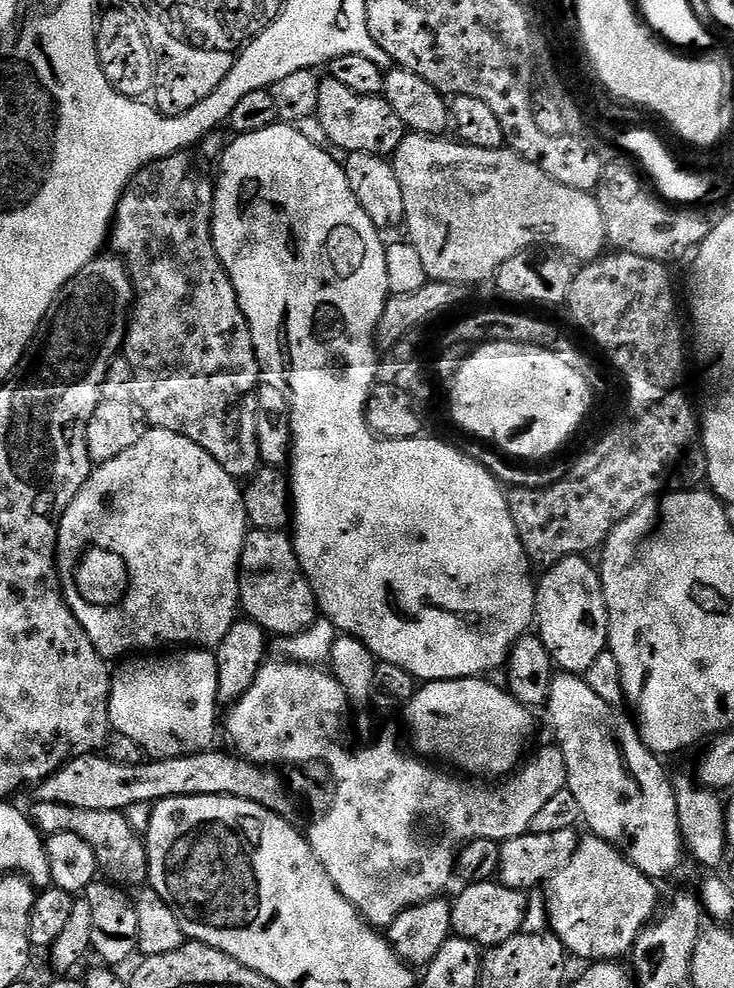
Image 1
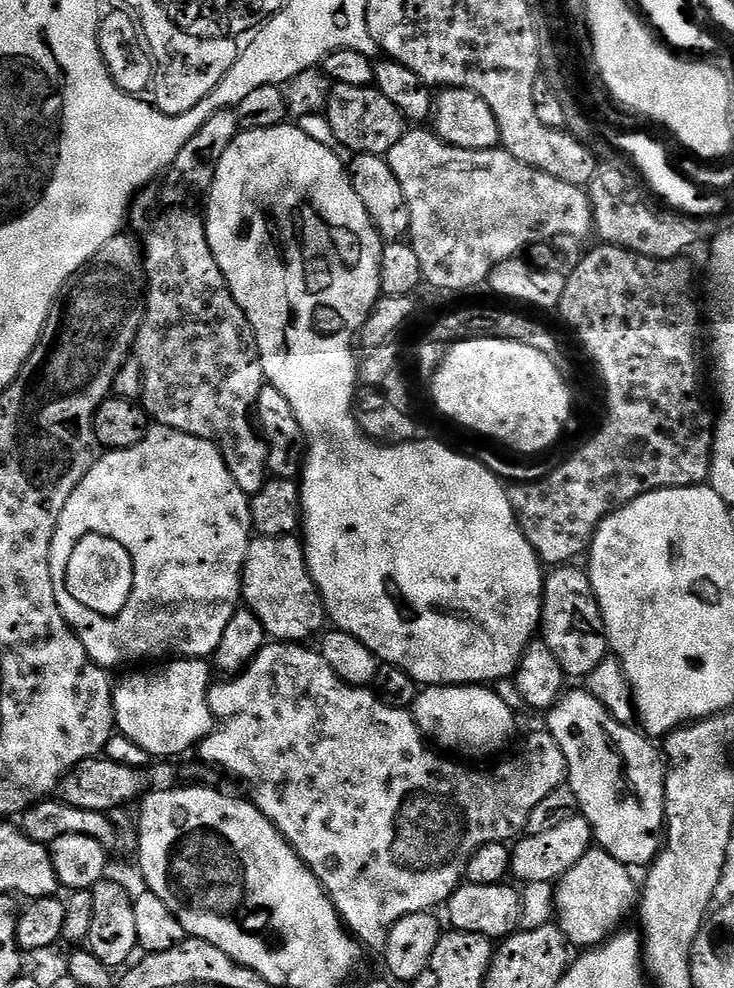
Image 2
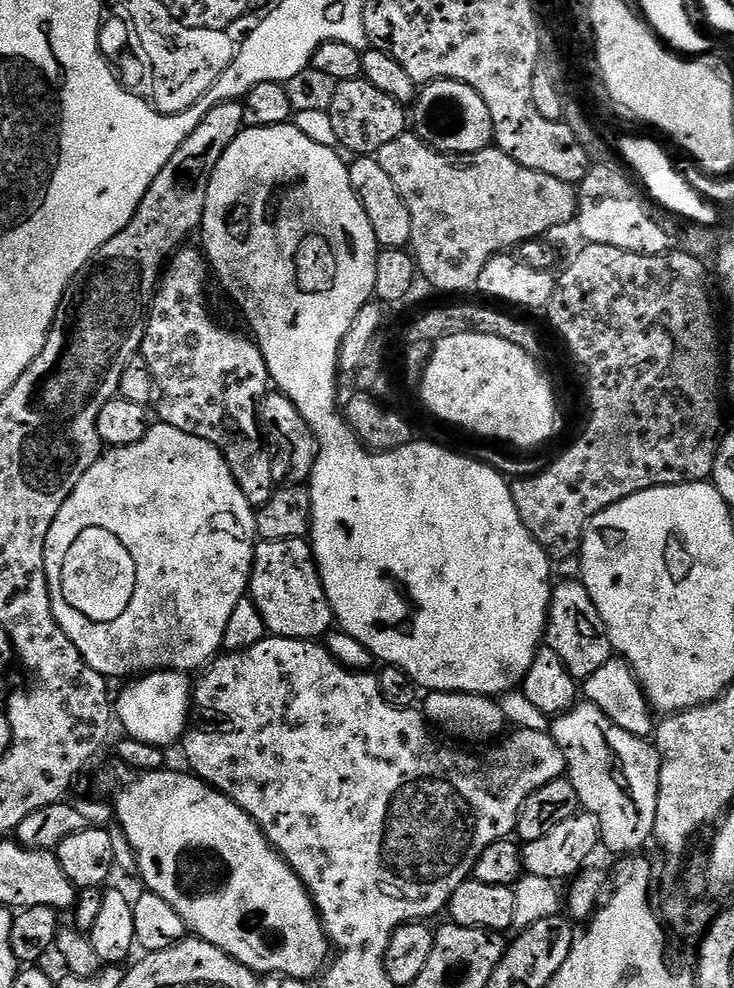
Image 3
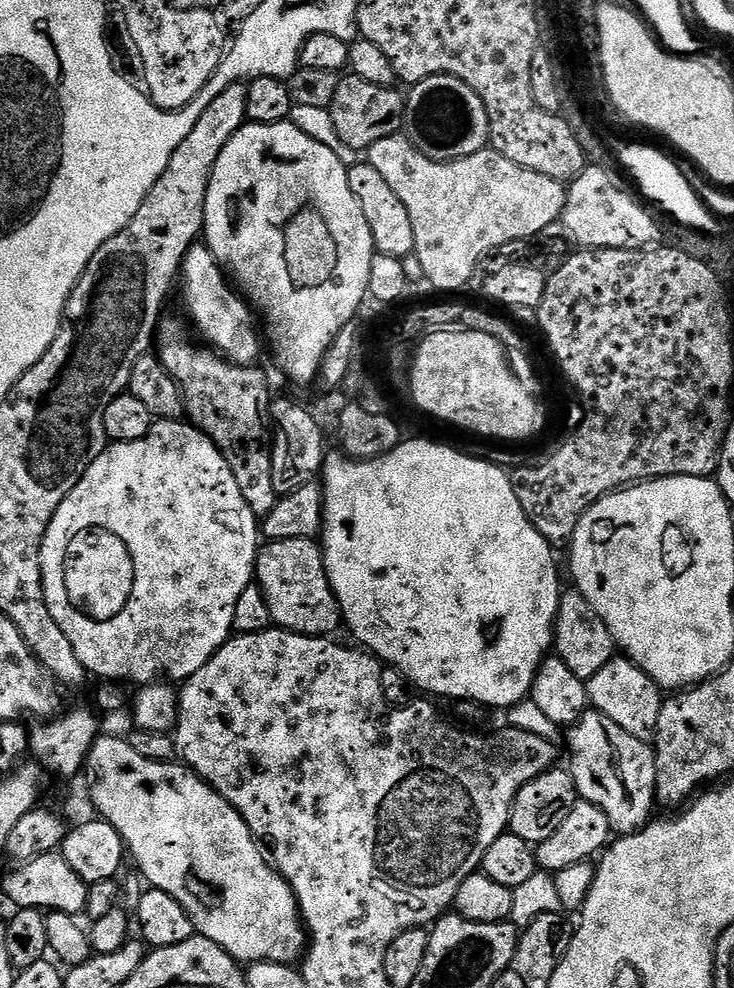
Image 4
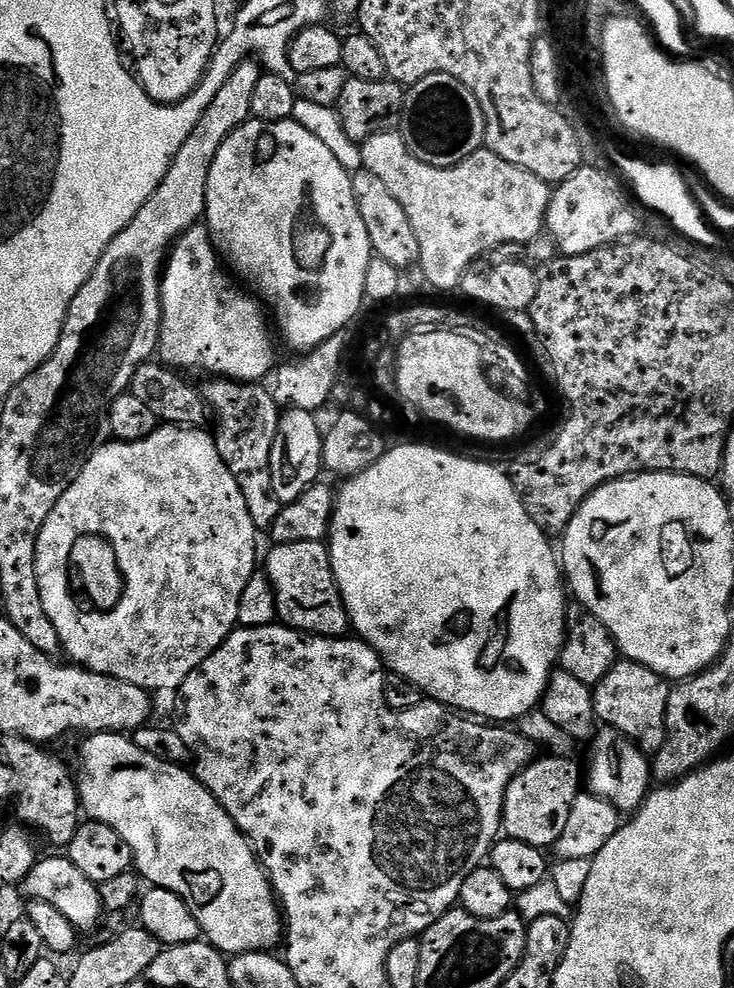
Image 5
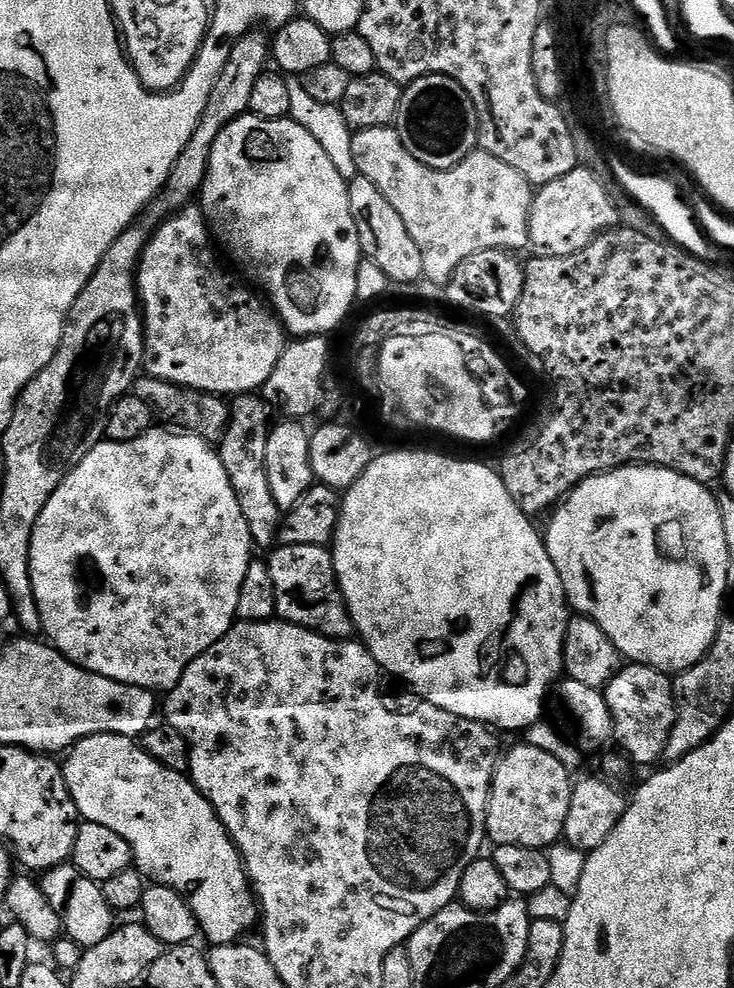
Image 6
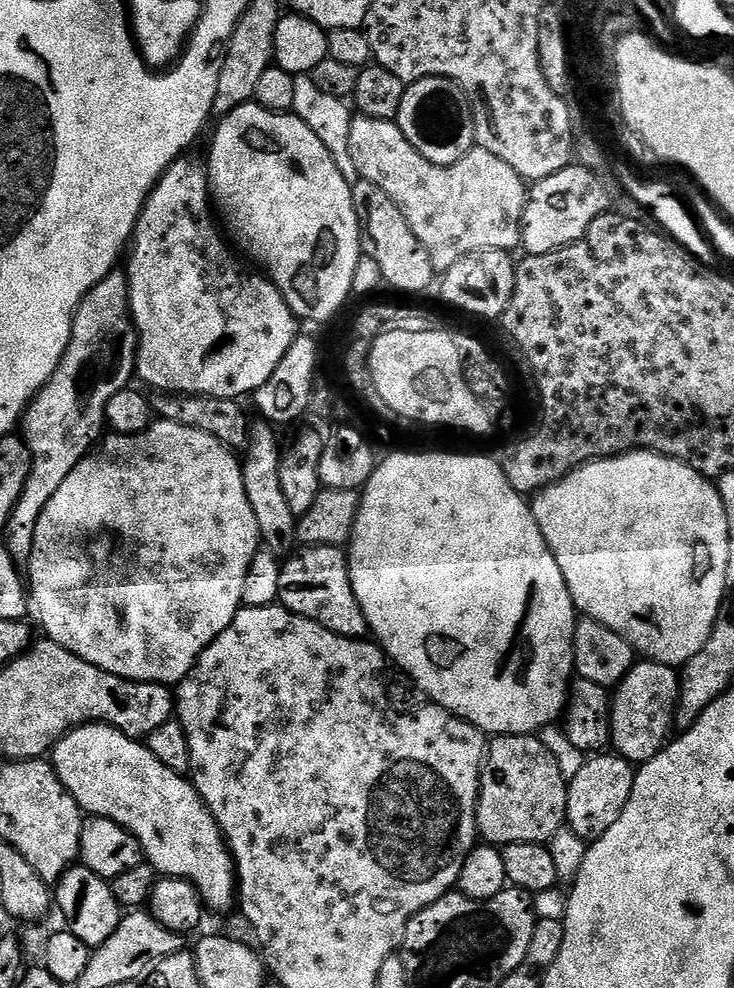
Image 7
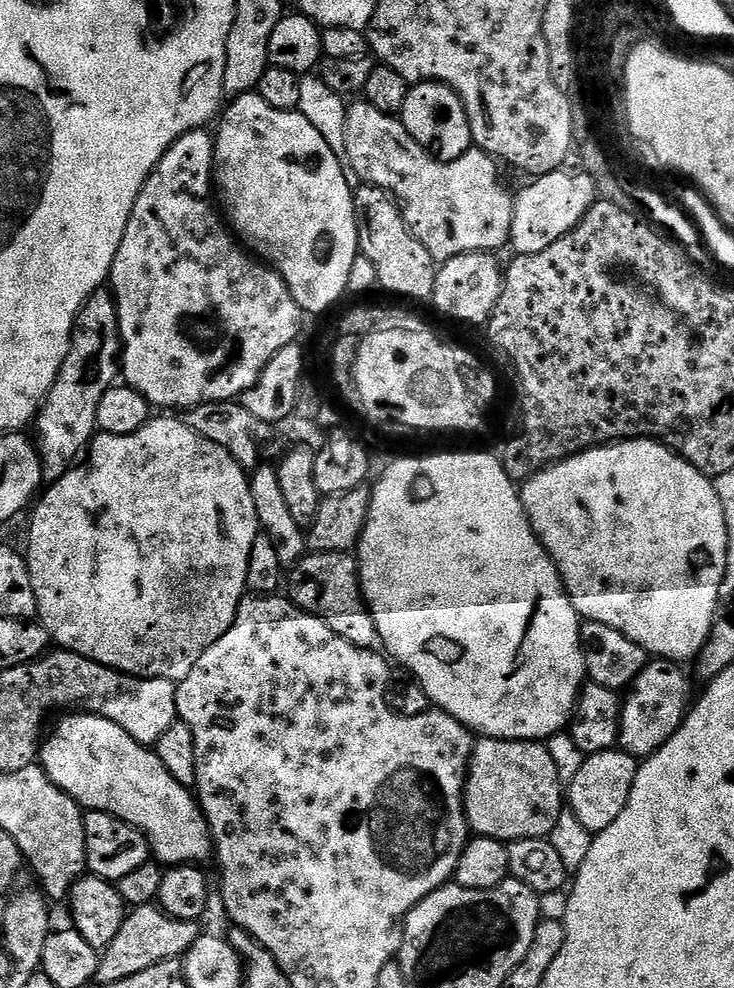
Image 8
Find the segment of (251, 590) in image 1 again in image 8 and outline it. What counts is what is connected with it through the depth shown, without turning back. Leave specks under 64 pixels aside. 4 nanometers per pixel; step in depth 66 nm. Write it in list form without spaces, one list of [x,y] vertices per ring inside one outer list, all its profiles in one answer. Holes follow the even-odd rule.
[[[314,552],[305,554],[286,576],[286,596],[304,612],[324,620],[346,642],[359,648],[375,649],[380,635],[374,626],[364,591],[360,589],[360,573],[355,555],[347,552]]]

